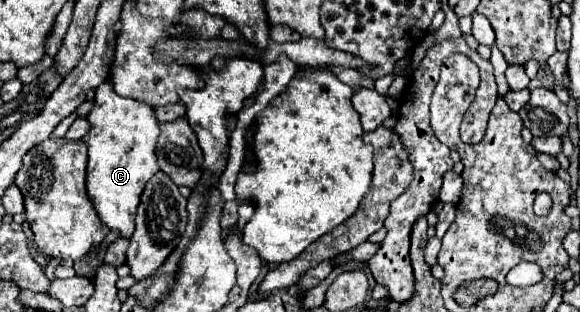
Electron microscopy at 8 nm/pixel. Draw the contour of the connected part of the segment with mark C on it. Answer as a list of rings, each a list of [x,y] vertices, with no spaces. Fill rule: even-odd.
[[[103,82],[95,92],[95,106],[87,116],[91,130],[83,136],[83,142],[89,148],[87,196],[109,230],[117,230],[121,238],[131,238],[141,192],[155,170],[159,170],[155,158],[159,122],[153,106],[143,106],[143,102],[131,102],[131,98],[117,96],[109,82]]]

